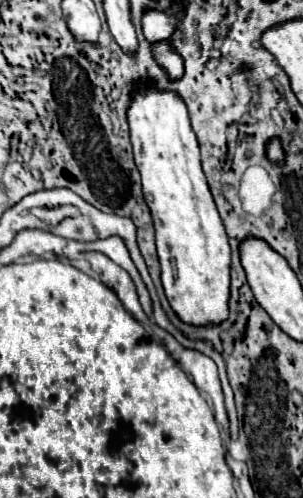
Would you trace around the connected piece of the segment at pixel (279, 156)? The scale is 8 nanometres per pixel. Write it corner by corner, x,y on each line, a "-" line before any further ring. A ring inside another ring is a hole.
273,139
269,145
267,145
267,157
271,159
271,161
275,161
275,163
283,163
283,157
285,157
285,153
283,153
283,149
281,149
281,143
277,141
277,139

